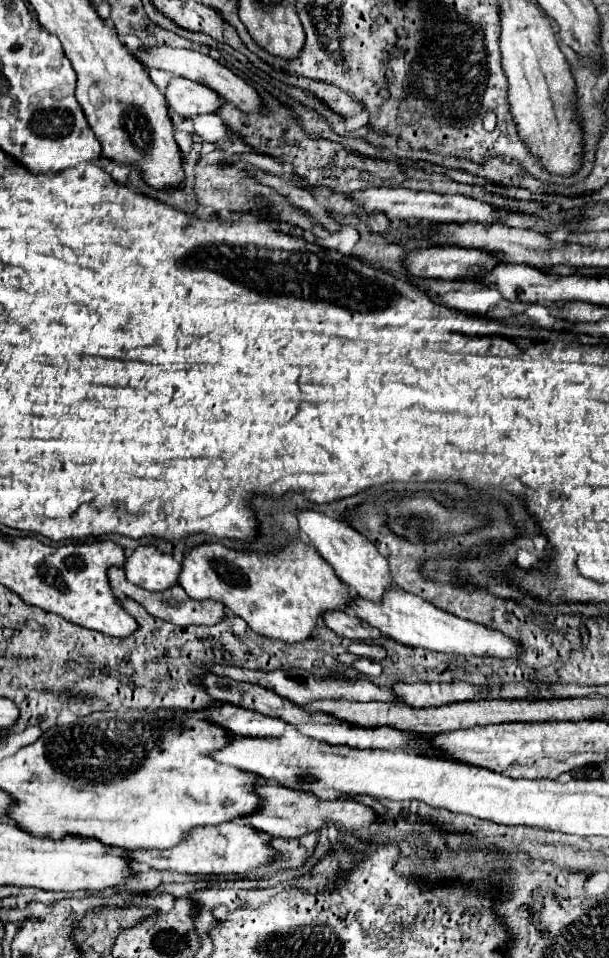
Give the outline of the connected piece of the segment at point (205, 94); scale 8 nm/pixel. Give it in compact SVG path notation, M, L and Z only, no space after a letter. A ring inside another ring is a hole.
M171 78L165 90L167 104L179 116L195 116L195 114L213 114L223 100L209 92L209 88L201 84L193 84L193 80Z

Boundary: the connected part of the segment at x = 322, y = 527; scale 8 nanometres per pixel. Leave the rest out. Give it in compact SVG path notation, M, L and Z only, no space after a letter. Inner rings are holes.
M297 510L295 514L299 520L301 534L305 534L311 540L311 544L317 548L317 552L323 556L323 560L333 566L337 578L349 584L349 588L355 590L361 598L377 600L383 596L387 586L393 586L393 578L389 576L389 566L385 558L363 534L353 530L347 522L329 518L327 514L317 510Z

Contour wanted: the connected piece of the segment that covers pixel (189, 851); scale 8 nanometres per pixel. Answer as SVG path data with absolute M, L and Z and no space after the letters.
M229 820L213 826L197 826L189 830L189 834L175 846L159 850L159 848L139 848L139 850L123 850L123 854L137 862L137 864L147 864L155 870L171 870L171 872L185 872L185 874L239 874L247 872L251 868L267 866L275 850L267 844L269 838L259 836L253 828L249 828L243 822Z

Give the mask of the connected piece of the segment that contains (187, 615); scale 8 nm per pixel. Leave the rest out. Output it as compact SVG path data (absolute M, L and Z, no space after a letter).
M113 566L109 568L107 572L107 578L109 578L109 584L115 592L119 594L125 594L127 598L139 602L151 616L155 618L161 618L161 620L167 620L171 624L177 624L177 626L189 626L189 624L217 624L217 620L223 620L223 604L221 602L215 602L215 600L193 600L185 594L185 590L181 586L171 586L167 590L161 590L161 592L149 592L145 588L137 588L135 584L129 584L125 580L125 572L123 568L119 566Z

